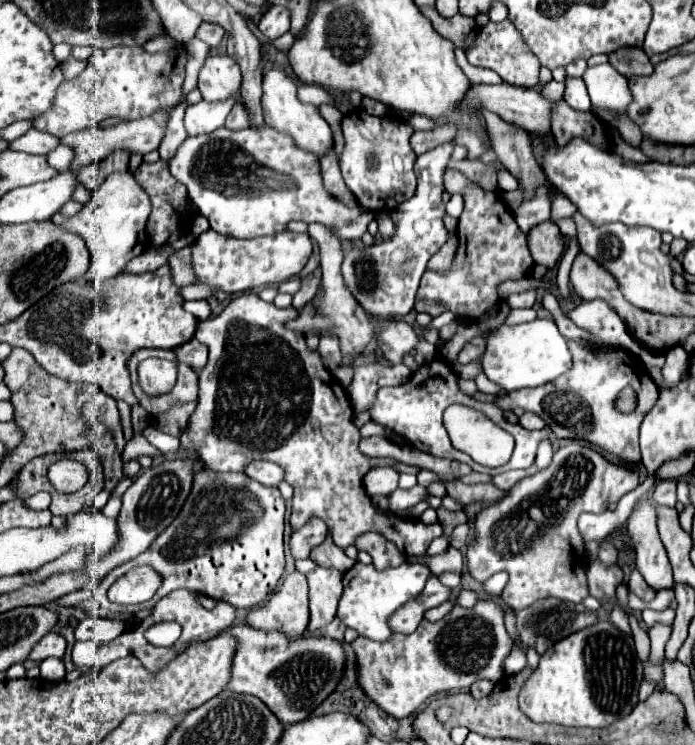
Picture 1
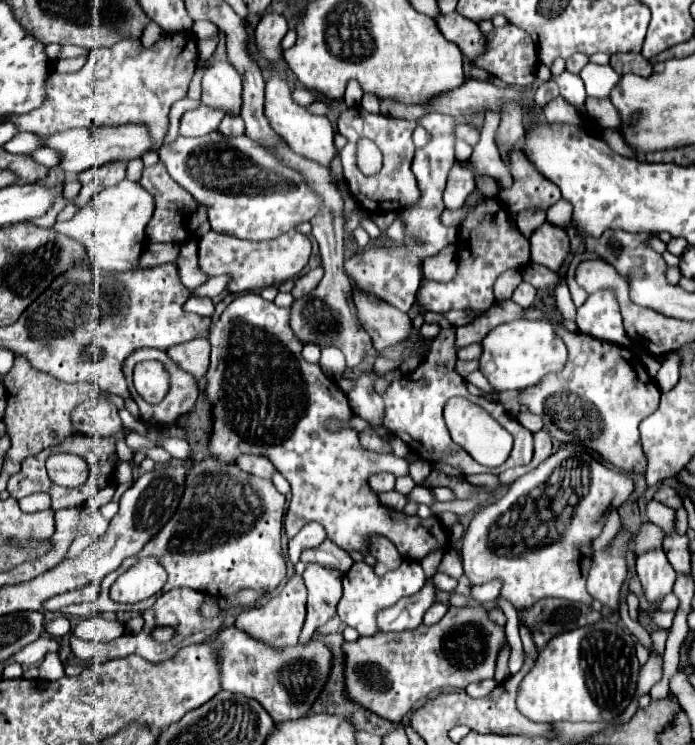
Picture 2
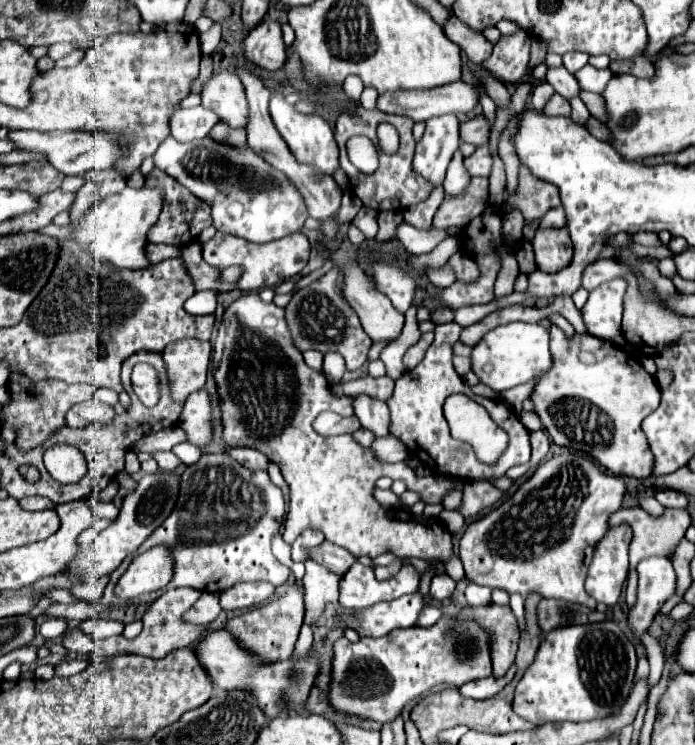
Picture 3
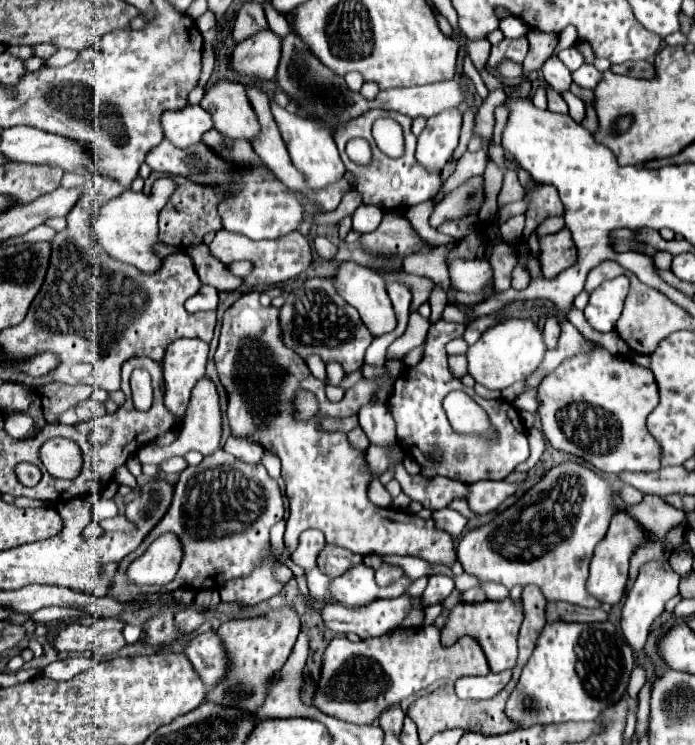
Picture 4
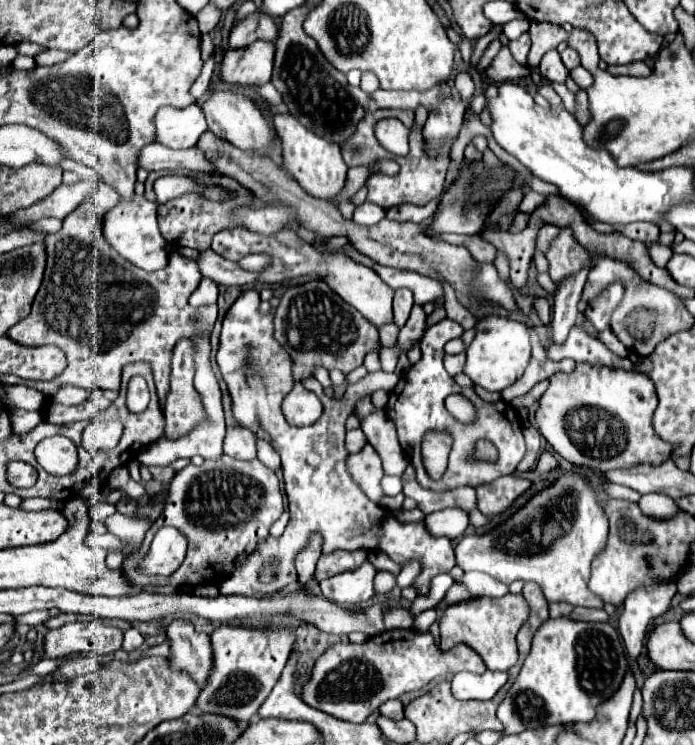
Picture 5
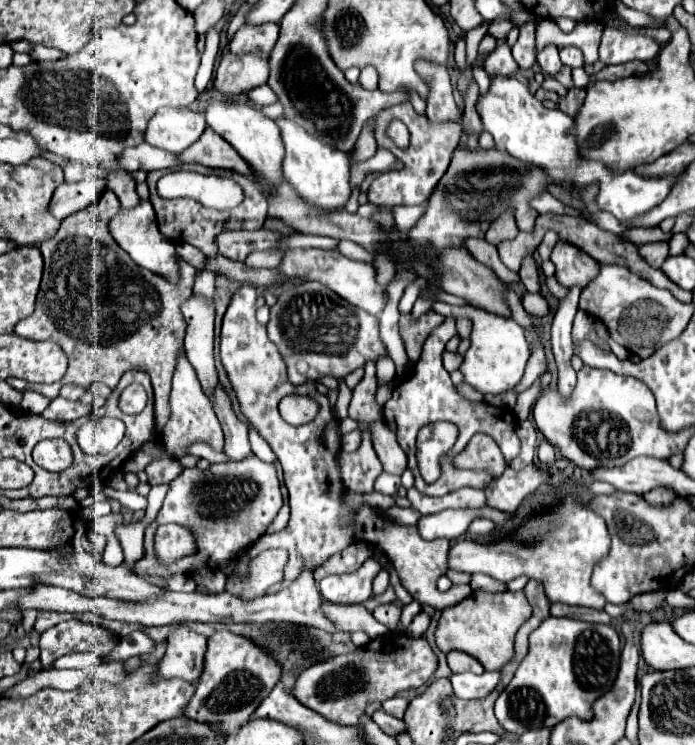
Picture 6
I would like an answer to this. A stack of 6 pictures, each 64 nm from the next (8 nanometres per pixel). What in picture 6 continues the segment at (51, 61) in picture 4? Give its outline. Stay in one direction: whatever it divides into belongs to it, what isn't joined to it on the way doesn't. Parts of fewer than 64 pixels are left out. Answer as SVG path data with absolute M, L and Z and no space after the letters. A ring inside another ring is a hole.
M32 44L30 56L36 62L42 62L42 60L60 60L60 58L64 58L64 52L56 50L56 48L48 48L44 44Z

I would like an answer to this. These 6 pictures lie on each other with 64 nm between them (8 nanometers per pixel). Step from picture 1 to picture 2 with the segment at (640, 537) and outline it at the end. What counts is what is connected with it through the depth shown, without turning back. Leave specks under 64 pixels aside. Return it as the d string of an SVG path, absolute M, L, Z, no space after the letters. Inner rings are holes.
M662 548L648 550L640 556L636 560L636 574L640 578L644 598L650 606L662 602L662 598L672 592L676 580L676 572Z

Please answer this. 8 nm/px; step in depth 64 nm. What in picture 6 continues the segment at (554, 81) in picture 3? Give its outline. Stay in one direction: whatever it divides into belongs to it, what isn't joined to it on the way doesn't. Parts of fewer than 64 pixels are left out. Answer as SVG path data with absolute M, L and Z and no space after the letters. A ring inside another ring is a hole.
M548 44L546 48L542 48L538 52L538 64L540 64L540 68L542 68L544 74L548 74L548 76L556 74L562 68L560 58L558 58L558 46Z

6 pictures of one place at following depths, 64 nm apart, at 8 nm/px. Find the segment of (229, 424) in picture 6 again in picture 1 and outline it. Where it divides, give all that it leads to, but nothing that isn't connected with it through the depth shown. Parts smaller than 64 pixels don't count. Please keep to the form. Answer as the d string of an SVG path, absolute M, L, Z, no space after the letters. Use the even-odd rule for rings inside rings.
M254 460L244 468L244 474L252 476L254 480L266 484L266 486L278 486L280 480L284 480L284 470L268 460Z

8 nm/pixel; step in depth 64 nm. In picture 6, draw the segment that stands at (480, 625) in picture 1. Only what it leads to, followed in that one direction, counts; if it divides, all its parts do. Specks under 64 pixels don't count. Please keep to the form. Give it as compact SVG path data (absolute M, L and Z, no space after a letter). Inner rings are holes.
M388 634L362 646L354 654L340 654L304 670L292 694L300 704L328 716L334 724L356 726L364 710L374 700L394 698L402 690L422 686L436 670L438 660L424 638L408 638L406 634ZM452 650L452 652L448 652L446 658L448 658L448 666L450 666L452 672L474 672L474 674L482 674L484 672L482 664L476 658L464 654L464 652Z

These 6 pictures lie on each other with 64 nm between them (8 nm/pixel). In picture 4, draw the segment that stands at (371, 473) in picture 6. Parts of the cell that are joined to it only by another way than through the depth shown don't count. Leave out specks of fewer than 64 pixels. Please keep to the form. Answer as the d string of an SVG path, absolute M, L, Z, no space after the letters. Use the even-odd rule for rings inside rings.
M372 444L364 452L364 462L366 462L370 472L375 472L375 475L381 475L387 470L391 462L391 456L386 448L380 448L380 446ZM374 478L372 484L368 484L368 496L374 504L382 506L382 508L388 508L392 504L392 496L388 494L388 490L382 486L379 478Z

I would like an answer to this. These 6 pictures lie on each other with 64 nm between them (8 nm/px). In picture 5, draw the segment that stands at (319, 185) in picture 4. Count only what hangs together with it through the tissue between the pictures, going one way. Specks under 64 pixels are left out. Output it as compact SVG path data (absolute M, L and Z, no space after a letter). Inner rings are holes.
M274 114L274 126L282 142L282 158L286 172L302 186L306 194L334 202L340 190L344 188L348 172L348 166L344 164L340 154L340 146L316 136L312 130L308 130L304 124L300 124L300 120L296 120L290 114Z

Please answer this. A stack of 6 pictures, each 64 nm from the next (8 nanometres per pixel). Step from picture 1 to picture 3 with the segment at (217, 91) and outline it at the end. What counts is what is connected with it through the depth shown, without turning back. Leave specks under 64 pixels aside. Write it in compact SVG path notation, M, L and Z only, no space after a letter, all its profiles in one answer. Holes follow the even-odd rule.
M220 70L202 88L202 106L216 112L220 122L232 128L248 126L248 102L244 86L234 70Z

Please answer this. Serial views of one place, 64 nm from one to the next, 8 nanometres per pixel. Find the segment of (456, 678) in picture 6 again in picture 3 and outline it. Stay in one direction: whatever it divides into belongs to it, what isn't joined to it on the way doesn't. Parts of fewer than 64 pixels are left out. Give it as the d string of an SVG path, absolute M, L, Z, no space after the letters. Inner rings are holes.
M510 674L504 676L504 678L494 678L494 676L488 676L484 680L472 680L468 684L462 684L458 688L458 692L462 696L468 696L468 698L474 698L474 700L486 700L490 696L496 696L504 686L506 682L510 680Z

